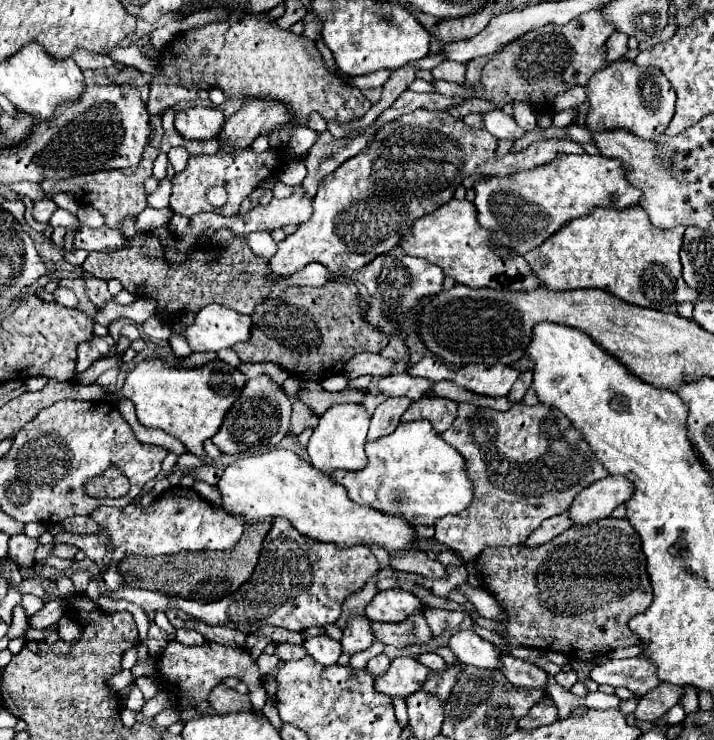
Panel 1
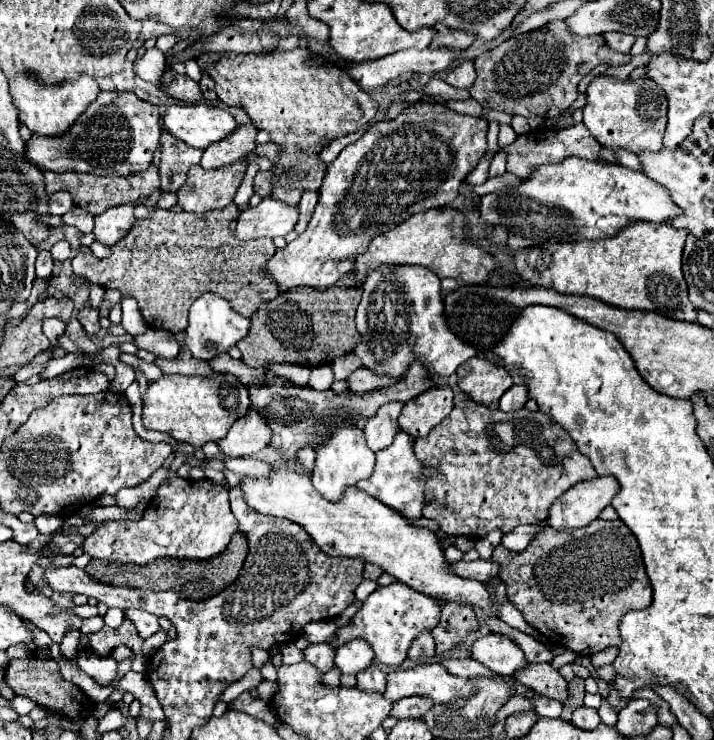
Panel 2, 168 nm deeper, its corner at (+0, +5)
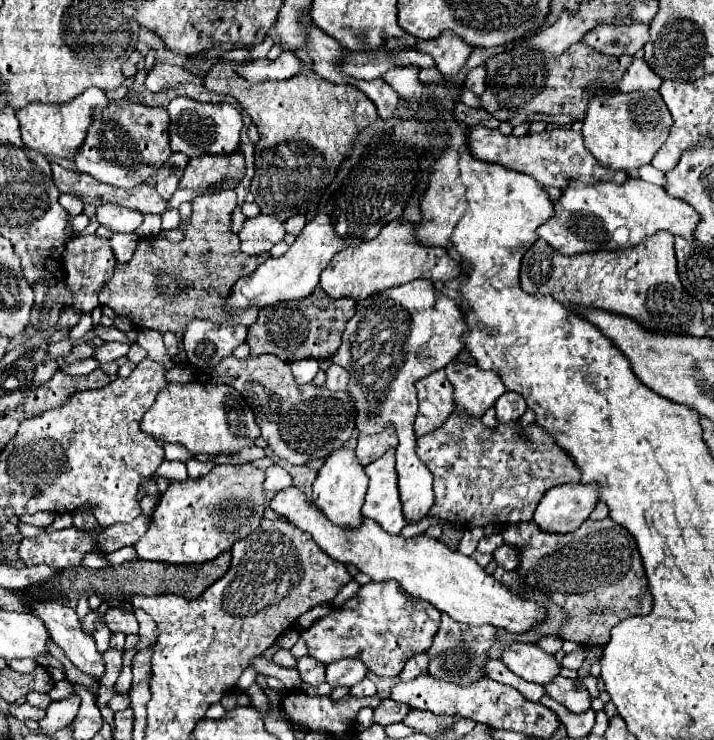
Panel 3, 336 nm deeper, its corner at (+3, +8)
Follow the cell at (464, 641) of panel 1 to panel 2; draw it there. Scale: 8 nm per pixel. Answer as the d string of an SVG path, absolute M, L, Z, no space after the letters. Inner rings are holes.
M500 634L478 638L472 646L472 658L502 676L512 676L514 672L524 670L528 664L524 652L512 640Z

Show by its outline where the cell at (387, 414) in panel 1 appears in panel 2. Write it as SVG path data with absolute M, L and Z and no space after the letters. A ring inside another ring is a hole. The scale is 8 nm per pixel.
M402 402L384 404L384 406L380 406L378 414L366 422L364 438L372 452L380 452L380 450L384 450L384 446L388 448L390 442L394 440L394 436L398 434L398 430L400 430L398 416L400 416L402 406L404 406Z

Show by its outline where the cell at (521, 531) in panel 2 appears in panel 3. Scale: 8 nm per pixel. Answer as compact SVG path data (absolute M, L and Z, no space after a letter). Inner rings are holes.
M493 533L493 535L489 535L489 537L483 537L481 541L479 541L479 547L477 547L477 551L481 551L481 553L493 553L497 547L501 547L503 545L503 537L501 537L501 533Z

